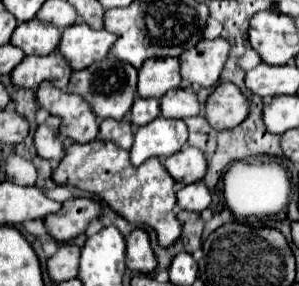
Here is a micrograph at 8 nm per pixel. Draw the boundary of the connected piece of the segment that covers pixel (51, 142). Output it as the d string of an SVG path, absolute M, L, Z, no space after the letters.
M49 116L35 132L35 150L41 158L61 160L65 156L65 146L59 134L61 120L57 116Z

